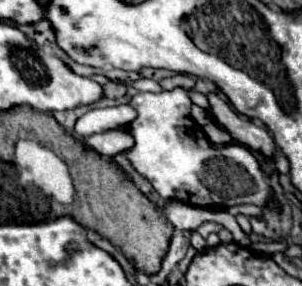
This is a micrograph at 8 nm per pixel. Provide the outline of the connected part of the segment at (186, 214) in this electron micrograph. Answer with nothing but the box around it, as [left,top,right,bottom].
[164,202,250,252]

